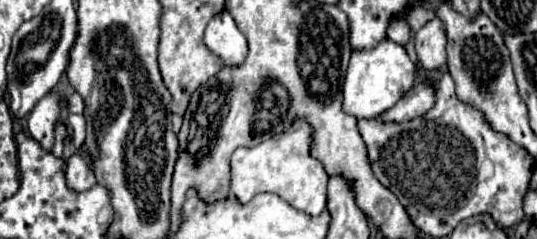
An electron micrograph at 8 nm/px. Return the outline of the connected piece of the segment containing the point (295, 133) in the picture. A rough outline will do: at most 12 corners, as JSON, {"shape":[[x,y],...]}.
{"shape":[[306,117],[232,155],[230,193],[326,207],[328,173]]}

